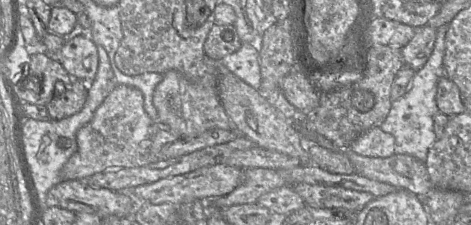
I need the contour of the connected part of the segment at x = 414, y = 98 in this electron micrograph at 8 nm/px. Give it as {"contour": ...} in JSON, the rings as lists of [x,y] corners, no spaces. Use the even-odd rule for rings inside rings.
{"contour":[[[443,25],[437,28],[435,45],[431,56],[426,64],[421,69],[416,71],[408,91],[402,97],[392,102],[389,114],[380,126],[381,130],[391,134],[395,138],[395,153],[408,154],[423,162],[425,162],[427,158],[429,148],[437,140],[433,123],[434,116],[439,112],[436,103],[437,82],[441,77],[445,76],[443,58],[445,53],[445,35],[447,29],[448,25]]]}

